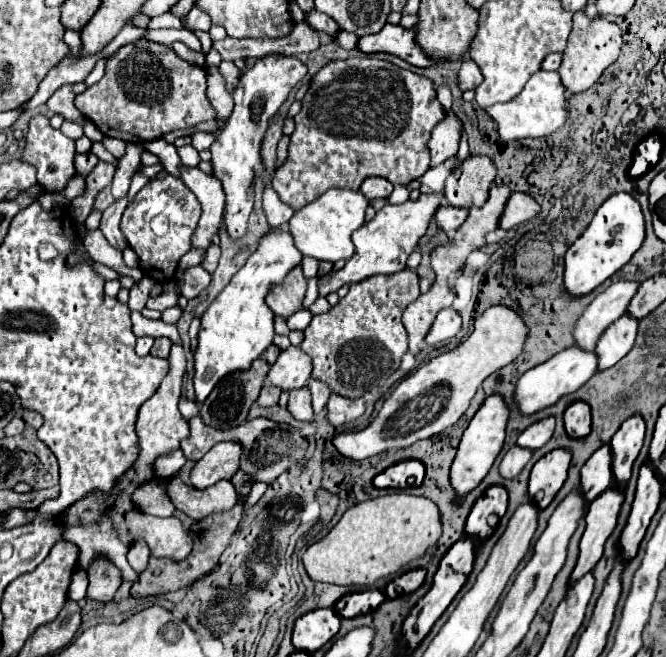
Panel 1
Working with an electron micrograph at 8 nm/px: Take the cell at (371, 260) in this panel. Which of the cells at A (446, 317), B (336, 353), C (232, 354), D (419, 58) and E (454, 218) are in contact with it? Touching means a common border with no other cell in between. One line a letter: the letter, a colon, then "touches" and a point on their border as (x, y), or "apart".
A: apart
B: touches (377, 274)
C: apart
D: apart
E: touches (437, 209)

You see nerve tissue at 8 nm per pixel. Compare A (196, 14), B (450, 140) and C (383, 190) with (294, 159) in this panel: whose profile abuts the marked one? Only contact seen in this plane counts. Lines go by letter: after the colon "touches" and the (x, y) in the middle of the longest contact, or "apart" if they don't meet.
A: apart
B: touches (430, 136)
C: touches (376, 176)

